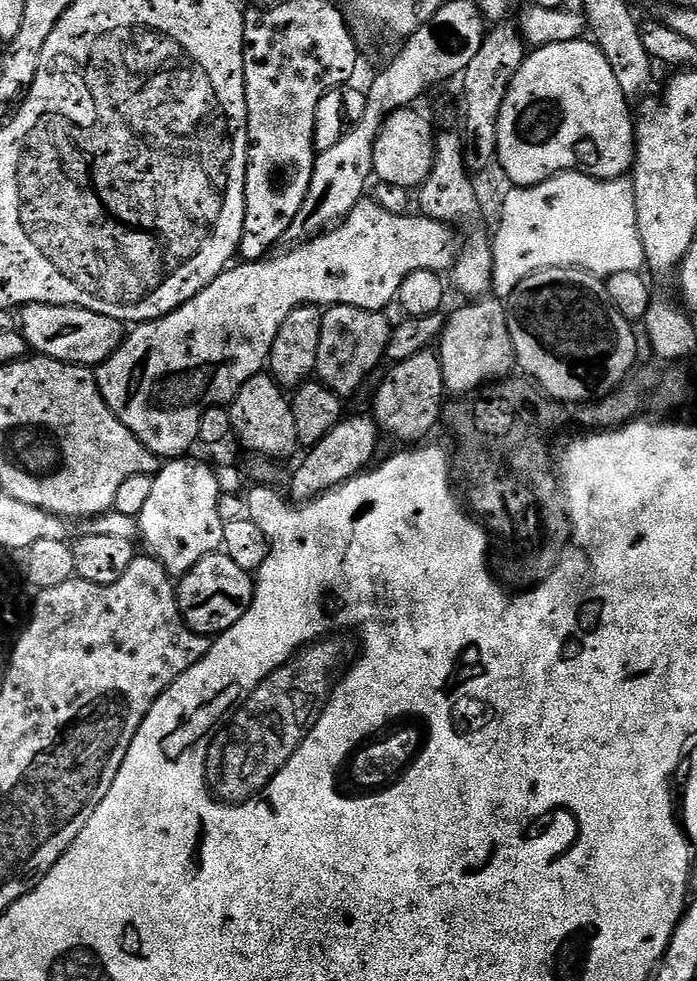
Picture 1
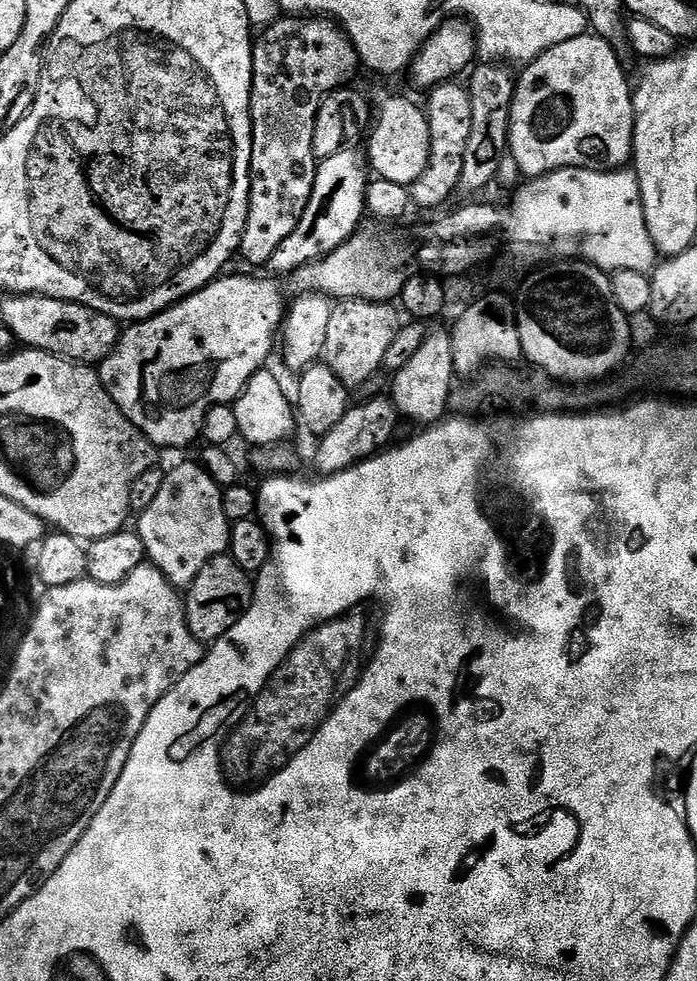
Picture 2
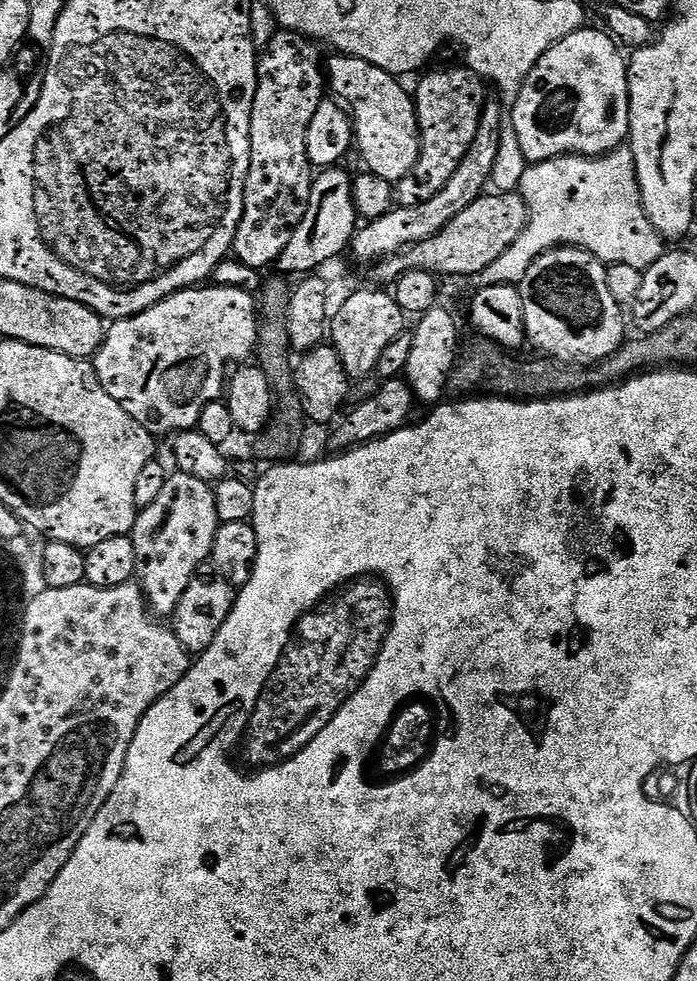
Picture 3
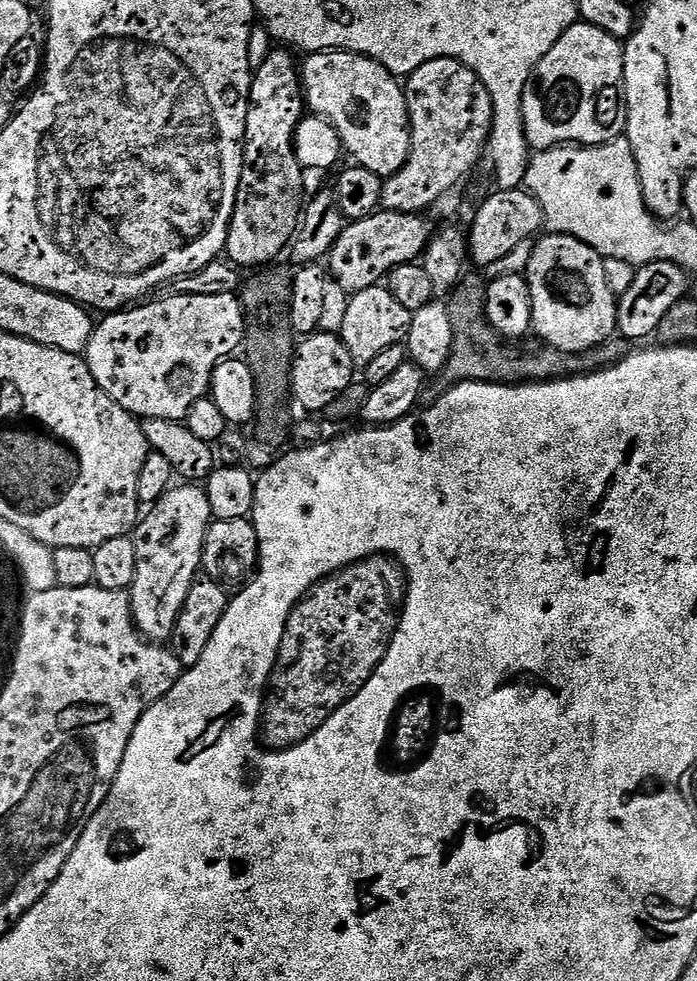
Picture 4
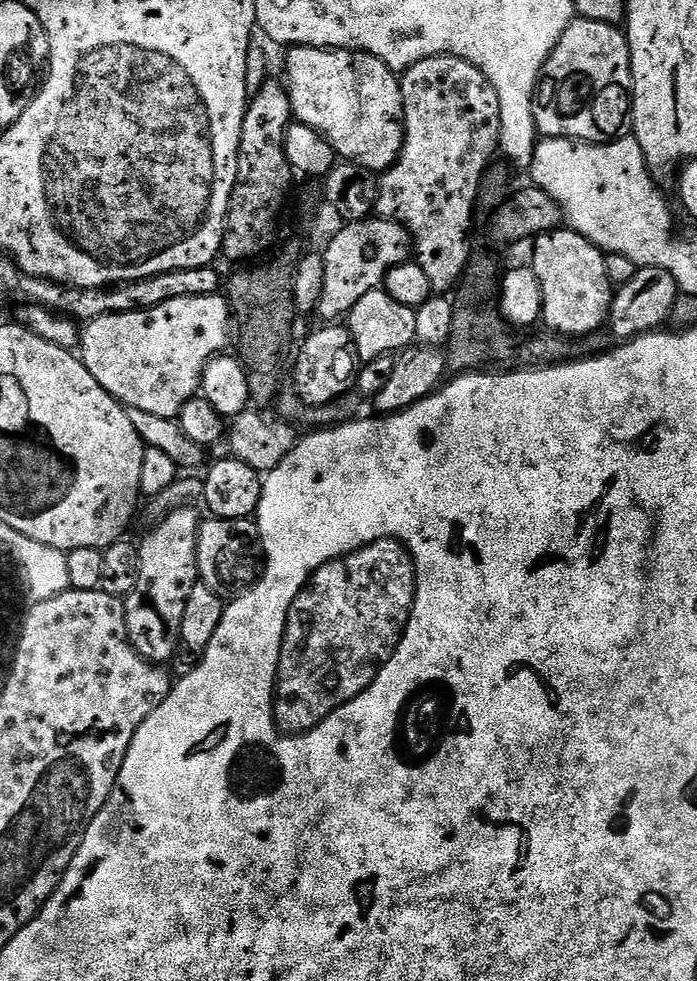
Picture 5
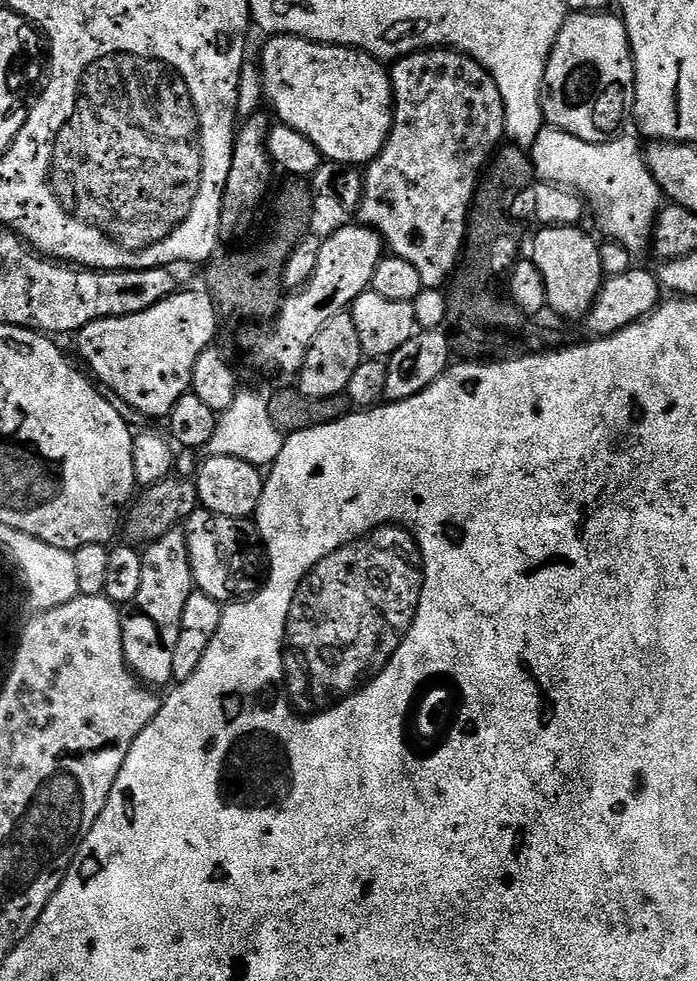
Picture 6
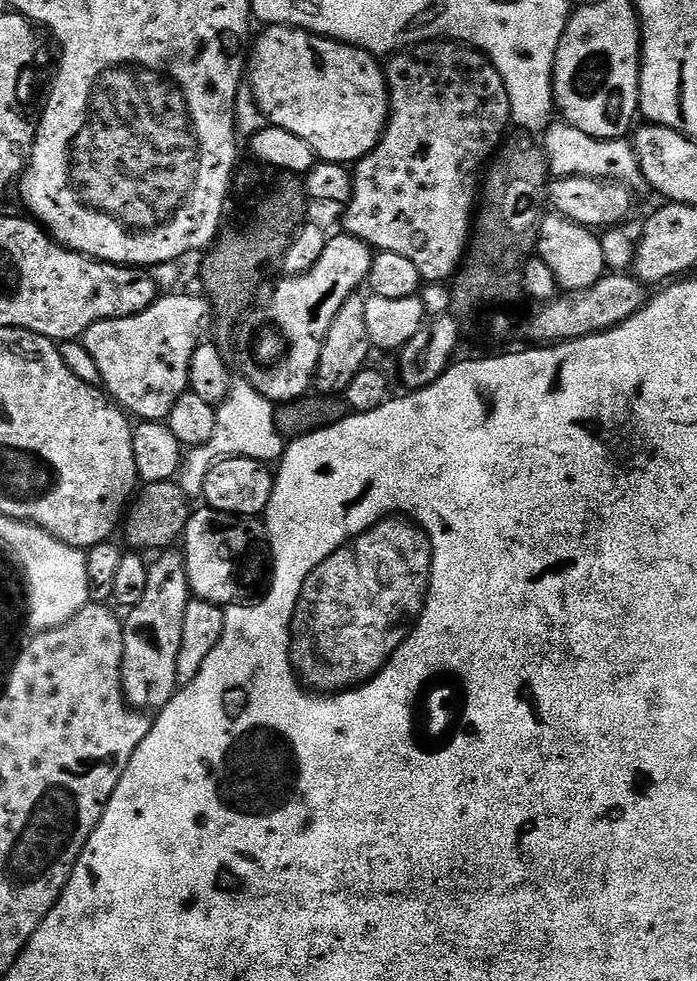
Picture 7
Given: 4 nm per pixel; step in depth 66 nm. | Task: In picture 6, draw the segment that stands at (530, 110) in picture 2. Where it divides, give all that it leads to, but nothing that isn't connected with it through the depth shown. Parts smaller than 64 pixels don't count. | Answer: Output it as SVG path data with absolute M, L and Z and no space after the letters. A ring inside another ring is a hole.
M611 11L602 12L578 12L569 15L565 20L562 30L556 39L556 46L548 56L548 65L546 66L546 74L544 75L544 118L551 127L562 130L571 136L582 138L586 142L594 142L595 144L605 144L616 139L625 131L624 123L629 123L632 116L632 107L636 105L636 62L632 58L632 47L630 46L630 38L628 31L624 25L623 19L619 15L611 16Z

